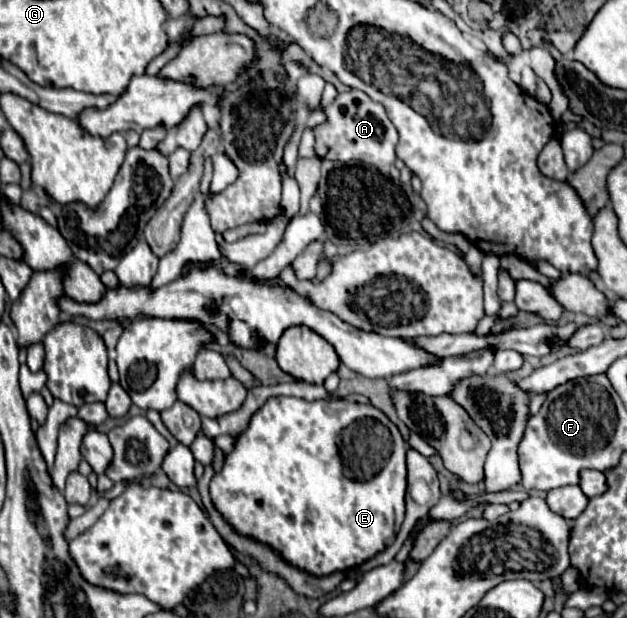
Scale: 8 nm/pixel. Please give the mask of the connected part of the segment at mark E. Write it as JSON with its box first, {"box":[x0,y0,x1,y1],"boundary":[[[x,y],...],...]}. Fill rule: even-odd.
{"box":[209,397,407,575],"boundary":[[[271,397],[249,421],[249,429],[245,433],[241,433],[241,437],[237,437],[235,441],[235,449],[225,457],[225,465],[221,469],[221,473],[217,473],[211,479],[209,491],[213,497],[213,503],[217,505],[217,509],[221,509],[223,517],[239,531],[245,533],[249,537],[257,537],[257,541],[269,541],[269,545],[273,545],[273,549],[277,549],[279,553],[285,553],[285,557],[289,557],[289,561],[293,561],[293,565],[297,565],[299,569],[305,569],[307,573],[313,575],[325,575],[325,573],[335,573],[335,571],[347,571],[353,569],[361,563],[365,563],[367,559],[371,559],[375,553],[383,551],[387,545],[393,543],[393,537],[397,535],[397,529],[401,525],[401,517],[405,515],[405,489],[407,489],[407,467],[405,467],[405,451],[407,451],[407,443],[403,441],[403,437],[397,426],[379,409],[371,404],[354,404],[349,401],[305,401],[305,399],[297,399],[297,397]],[[373,417],[379,419],[381,423],[387,425],[393,439],[393,455],[391,461],[383,467],[381,473],[377,473],[373,479],[369,481],[357,481],[353,477],[347,475],[343,463],[341,463],[341,455],[339,455],[339,437],[341,431],[351,425],[357,419]]]}

